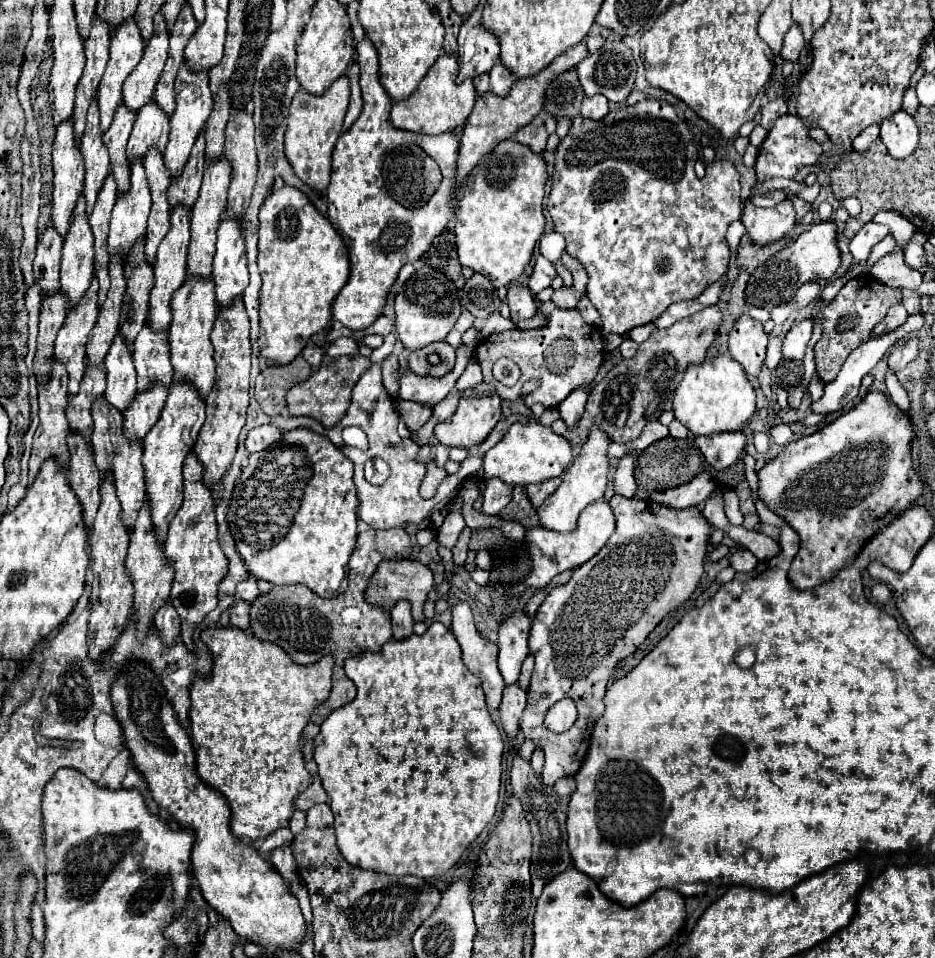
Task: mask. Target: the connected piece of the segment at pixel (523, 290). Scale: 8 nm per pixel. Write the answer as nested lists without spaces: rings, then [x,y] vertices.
[[[509,285],[509,293],[507,293],[507,305],[511,309],[511,319],[513,321],[525,321],[531,319],[537,311],[535,303],[533,303],[533,295],[529,291],[529,287],[525,285]]]

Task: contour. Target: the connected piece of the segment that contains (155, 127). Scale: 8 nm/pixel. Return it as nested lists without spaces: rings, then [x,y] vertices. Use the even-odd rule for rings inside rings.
[[[149,101],[139,109],[133,133],[127,143],[127,157],[141,159],[145,157],[147,149],[151,145],[157,145],[157,149],[163,153],[169,137],[169,115],[159,109],[157,101]]]

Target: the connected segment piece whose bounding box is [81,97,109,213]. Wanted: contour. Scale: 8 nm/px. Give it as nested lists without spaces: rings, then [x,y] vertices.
[[[91,99],[91,109],[87,113],[87,127],[81,139],[81,151],[85,159],[85,199],[87,213],[91,213],[95,197],[109,173],[109,153],[107,145],[103,145],[103,131],[99,129],[99,99]]]

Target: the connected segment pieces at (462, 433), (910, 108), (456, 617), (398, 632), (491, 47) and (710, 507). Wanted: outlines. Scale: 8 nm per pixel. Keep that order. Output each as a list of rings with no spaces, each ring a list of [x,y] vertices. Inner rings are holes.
[[[479,383],[479,387],[461,393],[455,413],[435,427],[435,439],[437,443],[447,447],[471,449],[485,441],[485,437],[491,433],[499,419],[501,419],[501,397],[495,393],[495,387],[491,383]]]
[[[909,87],[907,91],[905,91],[905,97],[903,97],[903,111],[907,111],[909,115],[915,115],[915,111],[917,111],[917,107],[919,107],[919,101],[917,101],[917,95],[915,95],[915,89],[913,87]]]
[[[459,601],[455,607],[451,607],[451,615],[451,631],[463,649],[465,667],[481,679],[487,705],[499,707],[505,683],[497,669],[497,647],[489,641],[483,641],[477,633],[471,605],[467,601]]]
[[[399,601],[391,609],[391,623],[393,623],[393,639],[407,639],[413,635],[413,617],[411,605],[407,601]]]
[[[481,27],[475,39],[475,55],[459,63],[459,81],[491,71],[491,67],[497,61],[499,61],[499,39],[489,29]]]
[[[715,489],[711,493],[711,497],[707,499],[705,503],[705,509],[703,509],[703,517],[715,527],[715,529],[723,529],[725,533],[729,533],[729,529],[733,527],[723,511],[723,491],[721,489]]]

